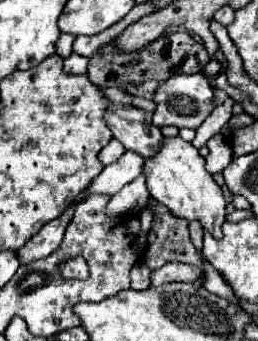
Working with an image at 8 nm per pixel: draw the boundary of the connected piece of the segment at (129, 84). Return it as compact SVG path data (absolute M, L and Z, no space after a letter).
M178 31L178 33L164 33L156 41L146 43L142 49L136 51L120 51L116 41L108 41L102 45L94 57L90 57L88 63L88 79L96 87L122 87L134 97L142 97L152 101L156 89L160 83L170 79L172 75L192 75L192 73L202 73L204 67L208 65L210 57L204 49L202 43L198 43L190 33Z

